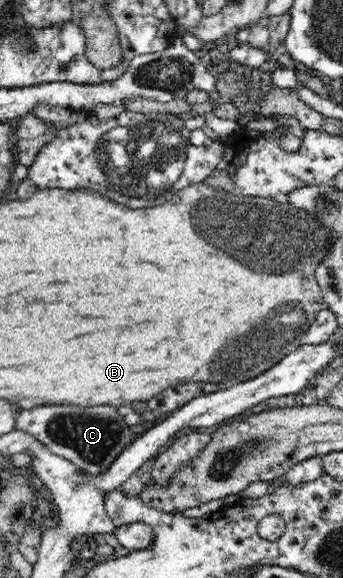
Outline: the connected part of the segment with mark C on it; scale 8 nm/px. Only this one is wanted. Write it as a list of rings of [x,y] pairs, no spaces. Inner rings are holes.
[[[46,404],[19,410],[16,415],[16,430],[33,435],[46,444],[50,451],[92,475],[106,473],[106,469],[118,455],[134,441],[130,426],[122,420],[117,407],[110,404],[85,408],[80,405]]]

